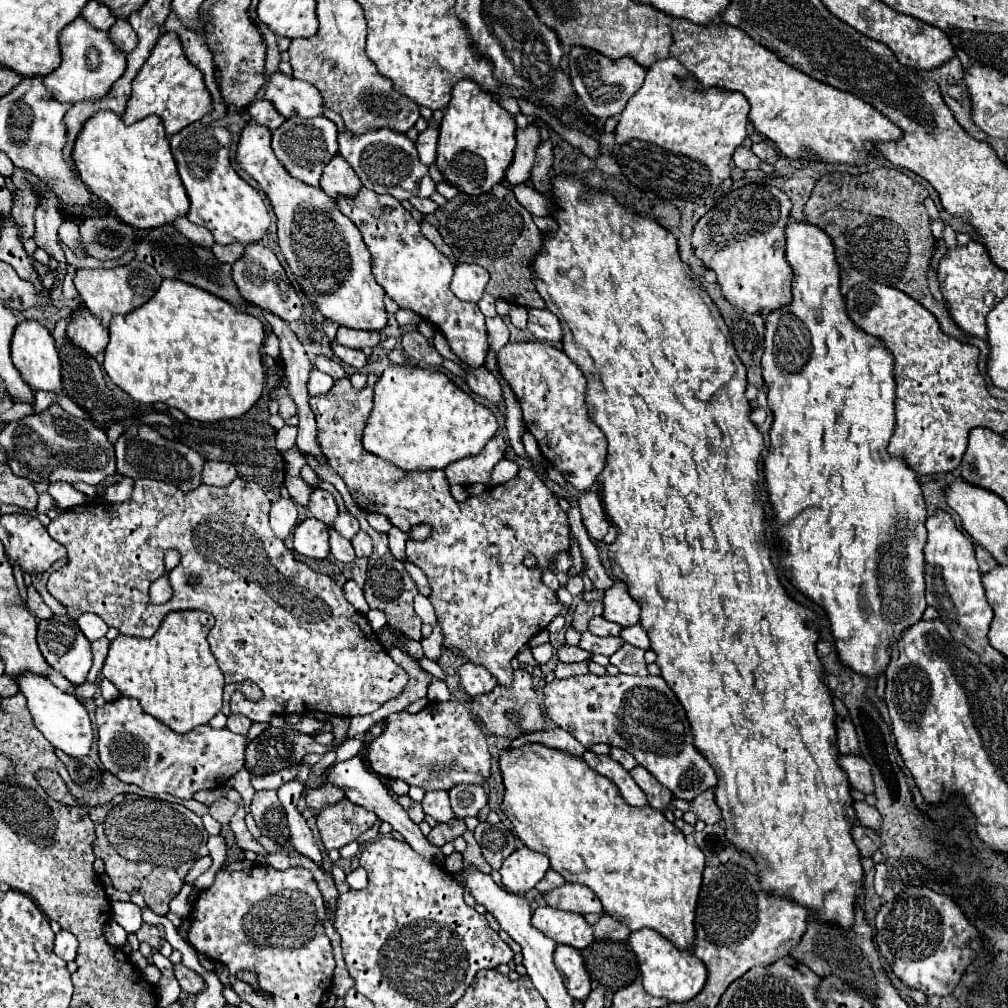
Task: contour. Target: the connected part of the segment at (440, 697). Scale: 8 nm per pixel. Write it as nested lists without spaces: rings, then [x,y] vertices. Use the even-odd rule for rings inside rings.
[[[432,676],[427,697],[431,702],[446,702],[450,700],[450,691],[444,681]]]

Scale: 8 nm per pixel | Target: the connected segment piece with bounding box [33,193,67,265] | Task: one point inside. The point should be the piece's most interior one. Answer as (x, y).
(47, 218)

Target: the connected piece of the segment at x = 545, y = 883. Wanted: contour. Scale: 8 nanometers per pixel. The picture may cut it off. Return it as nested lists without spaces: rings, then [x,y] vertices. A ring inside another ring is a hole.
[[[549,869],[547,871],[547,875],[541,879],[541,883],[539,883],[539,887],[537,887],[537,891],[541,891],[541,893],[545,893],[545,891],[551,891],[551,889],[555,889],[555,887],[559,887],[559,885],[563,885],[565,883],[565,879],[557,873],[557,871],[553,871],[553,869]]]

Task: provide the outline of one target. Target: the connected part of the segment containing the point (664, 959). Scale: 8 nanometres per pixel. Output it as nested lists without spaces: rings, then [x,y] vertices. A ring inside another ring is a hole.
[[[639,929],[629,935],[629,945],[639,959],[639,969],[643,975],[643,987],[653,997],[663,997],[669,1001],[689,1001],[693,999],[705,985],[707,969],[703,961],[699,961],[689,951],[679,951],[669,939],[659,935],[655,929]]]

